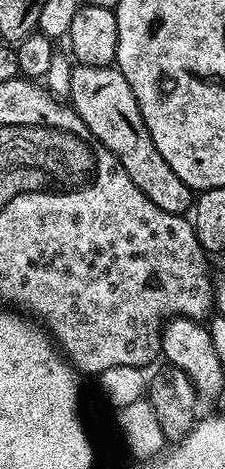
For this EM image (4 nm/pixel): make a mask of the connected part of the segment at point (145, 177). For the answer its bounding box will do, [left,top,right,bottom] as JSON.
[70,65,194,215]

